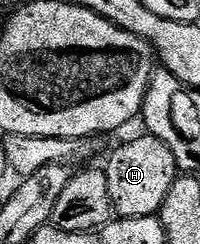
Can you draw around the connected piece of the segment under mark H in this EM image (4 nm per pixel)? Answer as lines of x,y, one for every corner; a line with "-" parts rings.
150,134
142,135
121,145
105,163
114,215
125,220
158,216
161,206
165,206
169,190
173,190
175,177
180,175
173,150
169,150
161,138

